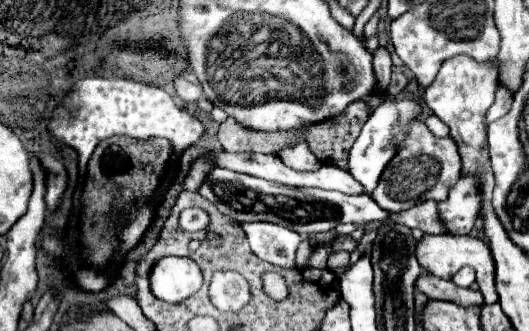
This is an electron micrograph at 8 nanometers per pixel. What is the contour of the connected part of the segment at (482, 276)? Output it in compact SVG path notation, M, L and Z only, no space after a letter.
M428 236L418 244L418 260L420 264L434 276L440 276L442 280L450 280L462 266L472 266L478 276L478 286L484 298L485 304L498 302L498 294L495 285L494 260L492 260L492 250L488 244L480 238L474 236Z

